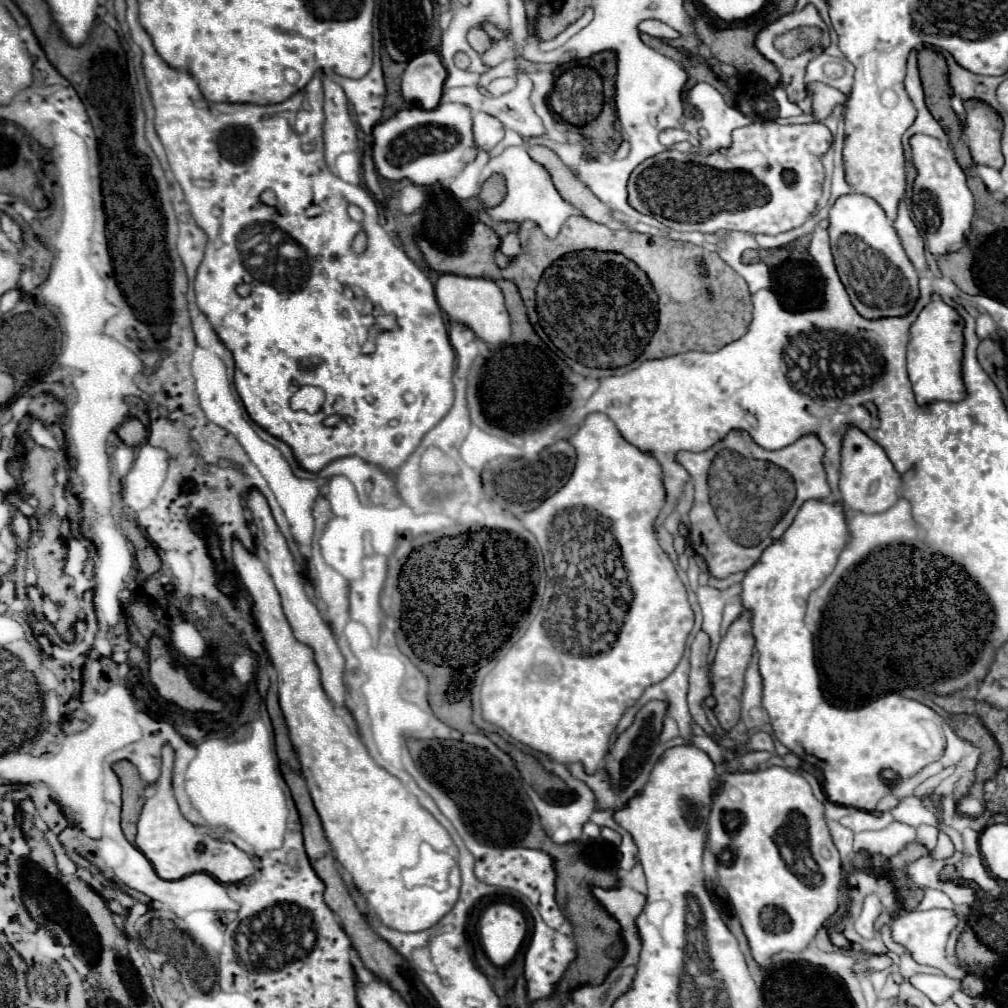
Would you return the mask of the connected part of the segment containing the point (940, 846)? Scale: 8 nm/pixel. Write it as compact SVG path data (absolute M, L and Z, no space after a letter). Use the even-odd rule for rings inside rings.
M941 834L941 836L939 836L939 842L937 842L937 846L935 846L935 850L929 852L929 854L931 854L933 860L945 860L945 858L953 856L953 844L951 844L951 840Z

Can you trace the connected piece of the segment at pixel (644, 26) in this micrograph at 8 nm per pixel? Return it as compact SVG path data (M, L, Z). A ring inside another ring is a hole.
M643 20L643 22L639 22L639 30L645 32L645 34L649 34L649 36L667 38L667 40L679 36L673 28L669 28L667 24L663 24L663 22L659 22L659 20Z

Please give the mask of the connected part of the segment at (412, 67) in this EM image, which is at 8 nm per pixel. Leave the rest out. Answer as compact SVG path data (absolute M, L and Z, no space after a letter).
M423 52L407 64L401 78L401 96L411 106L431 110L440 102L446 77L438 54Z

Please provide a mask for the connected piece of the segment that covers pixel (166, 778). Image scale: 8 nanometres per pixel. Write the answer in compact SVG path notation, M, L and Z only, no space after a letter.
M165 746L161 776L157 780L157 792L151 798L147 798L137 822L137 836L135 836L135 846L153 864L157 876L161 876L163 880L179 880L195 872L205 872L221 884L241 882L243 878L251 876L255 872L255 866L243 850L239 850L229 842L215 840L209 834L201 834L191 822L183 818L177 800L173 796L171 770L173 770L173 750Z

